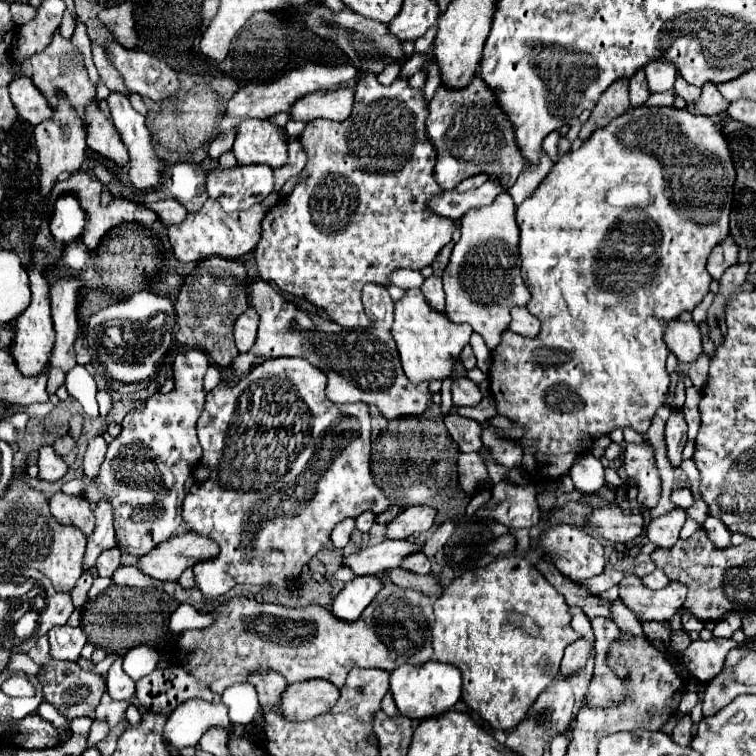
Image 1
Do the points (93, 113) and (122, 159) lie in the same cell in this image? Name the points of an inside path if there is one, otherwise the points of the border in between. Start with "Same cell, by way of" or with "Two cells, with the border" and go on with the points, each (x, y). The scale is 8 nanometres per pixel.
Same cell, by way of (107, 153)

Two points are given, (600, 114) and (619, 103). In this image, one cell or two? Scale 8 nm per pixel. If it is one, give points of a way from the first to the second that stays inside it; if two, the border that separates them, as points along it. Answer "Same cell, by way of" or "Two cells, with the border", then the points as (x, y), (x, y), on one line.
Same cell, by way of (608, 103)

